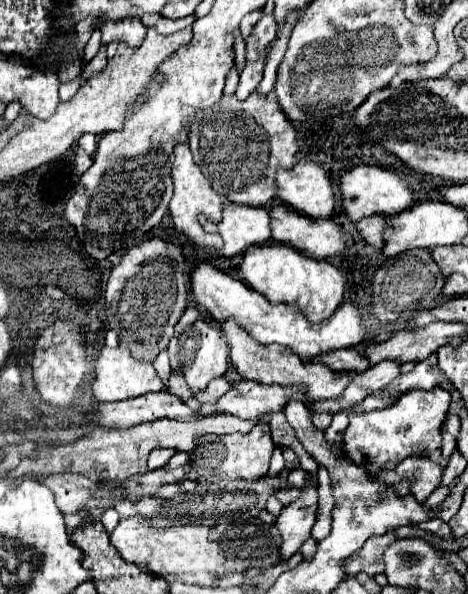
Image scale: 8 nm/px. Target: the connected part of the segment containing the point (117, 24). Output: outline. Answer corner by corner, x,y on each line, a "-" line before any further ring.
121,18
121,20
95,20
93,30
101,32
101,44
107,46
111,42
127,44
131,48
139,48
139,44
147,36
147,28
141,18

